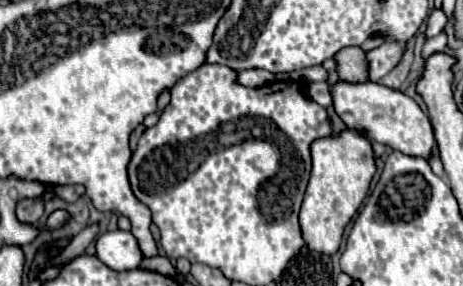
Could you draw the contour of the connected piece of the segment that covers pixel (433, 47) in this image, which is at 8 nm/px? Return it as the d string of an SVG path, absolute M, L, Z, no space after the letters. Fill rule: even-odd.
M441 33L441 35L433 37L433 39L429 39L429 41L423 45L423 49L421 49L423 61L425 61L427 57L431 57L431 53L439 53L439 51L445 51L445 45L447 45L447 37L445 37L445 33Z

